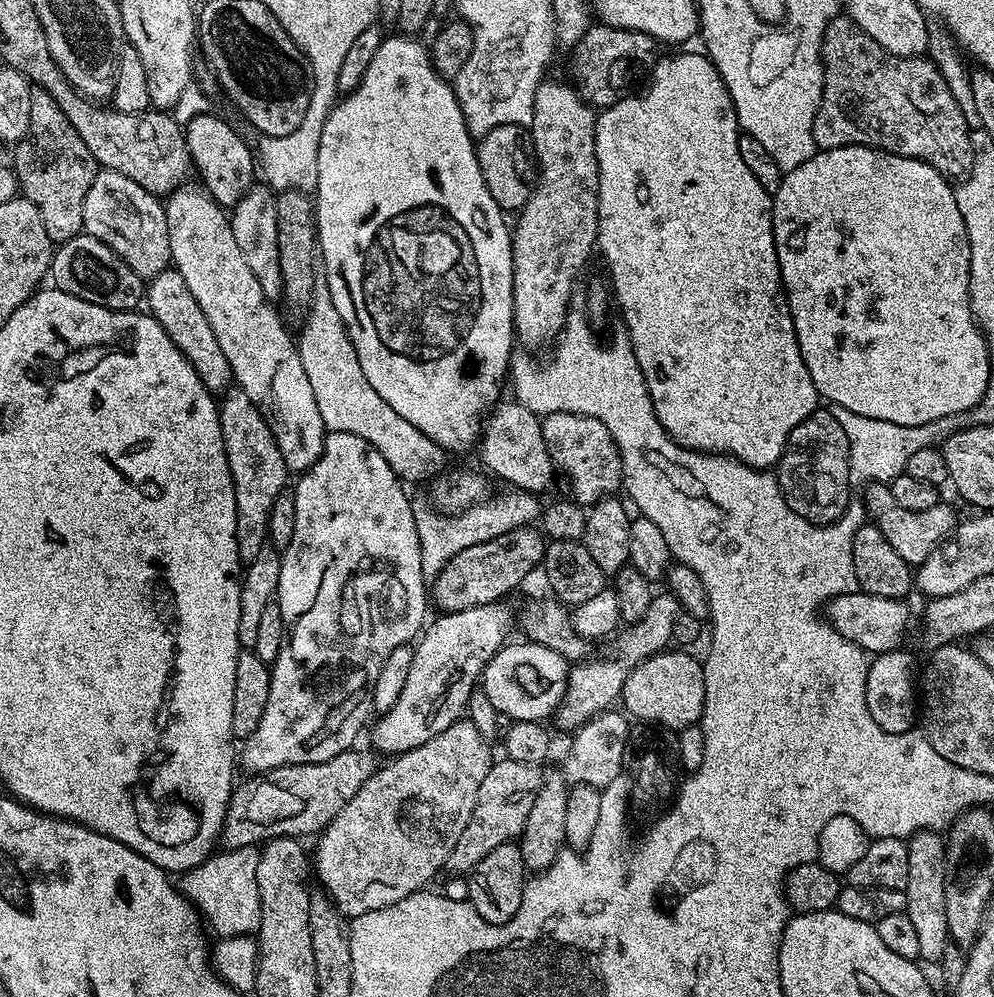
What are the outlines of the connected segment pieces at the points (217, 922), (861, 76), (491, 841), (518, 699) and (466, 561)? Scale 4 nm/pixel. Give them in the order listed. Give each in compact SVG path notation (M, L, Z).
M255 847L220 850L209 856L197 868L183 873L184 895L196 905L207 927L211 931L213 928L218 934L217 937L252 936L257 931L260 895L256 871L259 857L259 851Z
M837 14L826 26L820 57L824 63L824 89L820 109L814 118L817 149L861 144L926 162L952 182L959 182L970 174L974 162L970 122L962 114L958 102L954 102L954 94L950 94L950 86L937 61L928 60L927 55L895 56L882 50L882 46L847 14Z
M497 759L486 778L482 778L482 786L478 786L478 798L470 822L466 822L466 830L458 834L458 842L454 842L454 850L450 850L447 871L452 874L471 873L472 868L490 854L490 850L519 838L526 826L526 814L530 814L530 806L534 806L534 798L543 781L544 772L537 765Z
M505 643L484 667L482 689L493 703L494 710L514 720L547 721L562 702L568 681L569 661L541 644Z
M529 526L458 550L458 554L454 554L454 558L450 558L431 581L430 596L435 607L437 604L439 611L446 613L503 601L507 592L514 591L535 568L537 571L541 567L545 543L545 537L535 527Z

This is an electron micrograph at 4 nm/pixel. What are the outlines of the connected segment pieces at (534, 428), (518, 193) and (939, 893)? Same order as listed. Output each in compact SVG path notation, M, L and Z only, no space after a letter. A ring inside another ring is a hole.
M505 399L497 403L488 413L478 441L480 460L500 480L513 489L523 489L525 492L540 494L543 488L552 484L554 465L552 456L544 441L540 429L542 420L535 416L524 404L516 400Z
M518 124L494 126L490 134L479 137L476 157L482 178L486 178L486 190L490 190L490 198L494 198L494 202L498 202L498 206L508 214L523 208L536 188L538 175L536 152L532 149L529 129Z
M925 830L909 836L906 843L910 854L910 878L906 878L903 891L906 898L904 911L907 912L910 923L918 934L920 960L938 962L946 949L950 947L950 937L946 926L946 886L950 879L950 873L948 873L950 861L946 840L939 831Z

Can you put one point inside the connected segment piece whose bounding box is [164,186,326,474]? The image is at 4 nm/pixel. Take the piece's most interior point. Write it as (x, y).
(266, 365)

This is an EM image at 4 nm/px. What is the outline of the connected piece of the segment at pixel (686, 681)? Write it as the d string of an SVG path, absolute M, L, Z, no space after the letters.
M665 650L646 658L637 668L633 668L624 683L623 711L629 717L637 716L645 720L648 726L661 724L664 728L679 730L699 725L706 698L704 665L699 659L695 660L692 654L688 650Z

